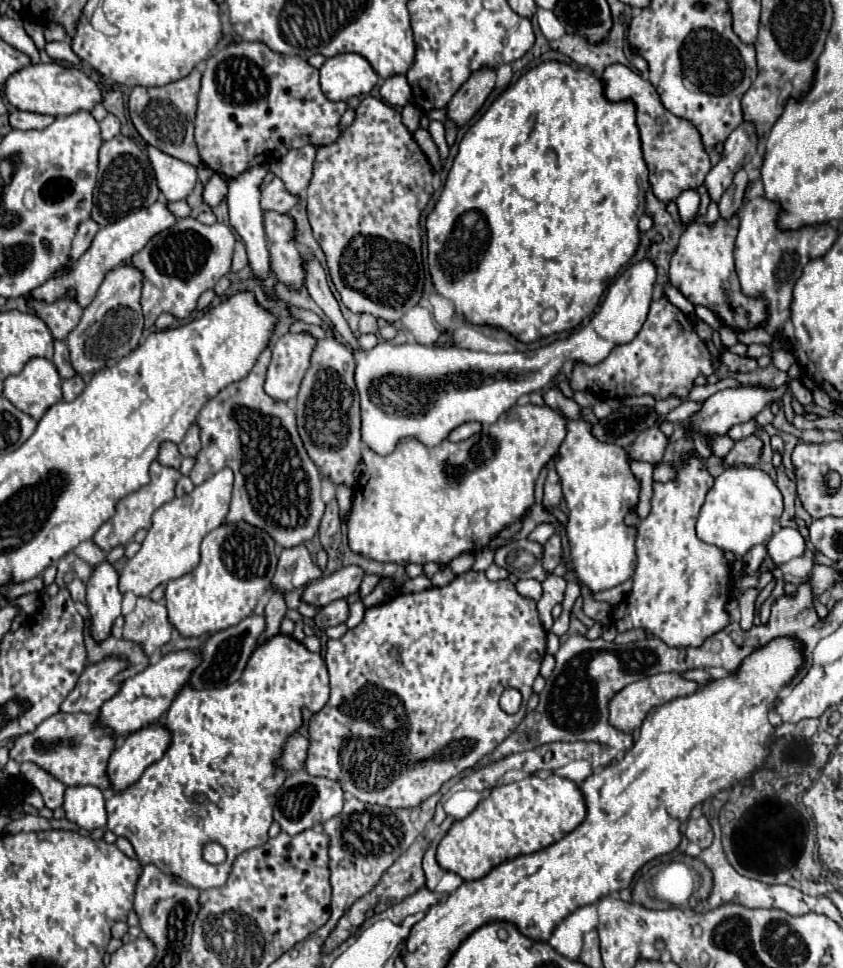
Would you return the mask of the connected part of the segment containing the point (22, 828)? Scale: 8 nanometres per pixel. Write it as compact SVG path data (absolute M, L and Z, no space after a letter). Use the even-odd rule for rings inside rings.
M26 814L18 820L12 820L6 826L6 832L40 832L40 830L78 830L76 824L70 824L70 820L62 818L62 820L54 820L54 818L44 818L44 816L34 816L34 814Z

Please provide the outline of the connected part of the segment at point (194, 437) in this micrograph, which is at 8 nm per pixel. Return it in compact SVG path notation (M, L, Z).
M192 424L190 430L188 430L188 434L186 434L186 438L178 444L178 450L180 450L182 456L196 456L196 454L198 454L198 450L200 450L198 430L200 430L200 428L198 428L196 424Z

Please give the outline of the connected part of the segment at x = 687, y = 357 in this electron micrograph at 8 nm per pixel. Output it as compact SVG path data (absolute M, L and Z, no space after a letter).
M660 298L658 302L652 302L646 322L630 344L616 346L610 356L596 366L576 364L570 386L572 390L592 392L596 398L628 398L648 394L656 400L666 400L670 396L686 398L694 388L694 380L698 376L710 376L712 372L710 352L696 334L690 318L686 318L666 298Z

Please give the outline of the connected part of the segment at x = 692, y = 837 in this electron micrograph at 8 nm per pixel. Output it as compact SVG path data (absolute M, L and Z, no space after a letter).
M700 816L698 820L688 820L684 834L690 842L698 844L702 850L706 850L712 844L712 828L704 816Z

